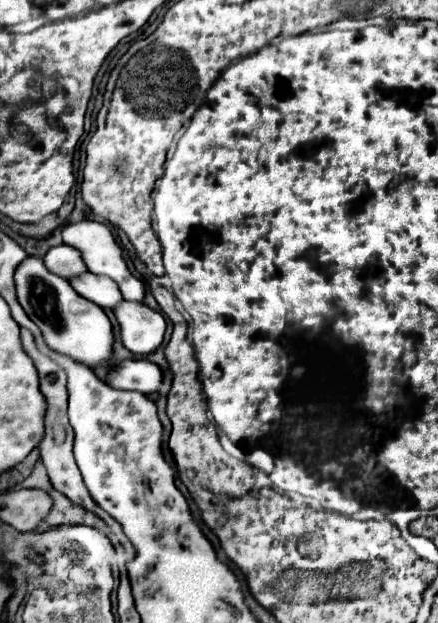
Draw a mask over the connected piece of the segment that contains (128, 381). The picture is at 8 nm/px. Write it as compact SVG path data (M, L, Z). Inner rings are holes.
M125 360L107 374L107 384L117 390L135 390L153 394L161 388L163 372L149 360Z

